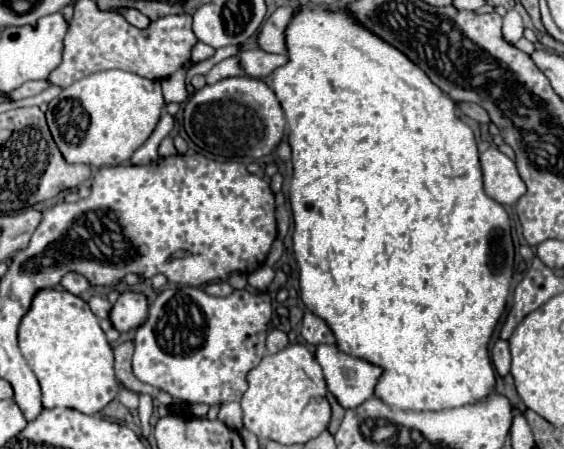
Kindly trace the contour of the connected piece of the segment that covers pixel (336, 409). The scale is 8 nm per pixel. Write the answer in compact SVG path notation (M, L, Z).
M328 393L328 399L330 399L330 405L332 405L332 423L330 423L328 431L330 431L330 433L336 433L336 431L338 431L338 427L340 427L342 417L344 417L344 409L334 401L334 397L332 397L330 393Z

